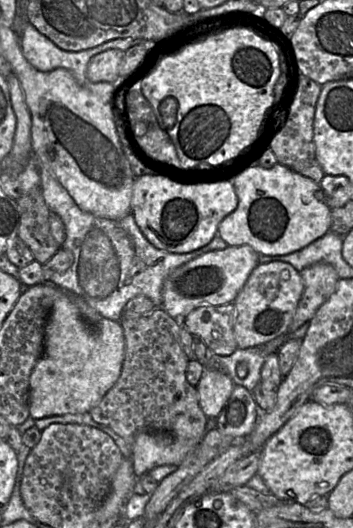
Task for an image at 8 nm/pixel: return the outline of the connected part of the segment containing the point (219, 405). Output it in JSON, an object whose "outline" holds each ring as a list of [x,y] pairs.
{"outline":[[[205,367],[196,388],[201,410],[209,419],[217,419],[235,387],[233,380],[217,367]]]}

